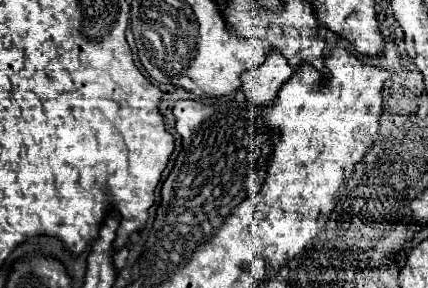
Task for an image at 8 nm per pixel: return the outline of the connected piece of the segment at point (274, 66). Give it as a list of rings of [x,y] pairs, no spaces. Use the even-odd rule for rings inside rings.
[[[270,52],[266,62],[252,72],[242,76],[242,91],[250,104],[262,108],[272,106],[278,90],[290,80],[292,68],[286,64],[286,58],[278,52]]]

